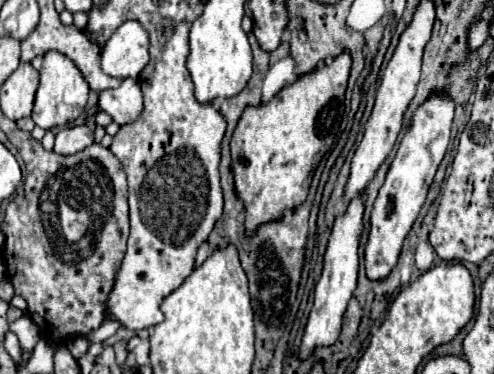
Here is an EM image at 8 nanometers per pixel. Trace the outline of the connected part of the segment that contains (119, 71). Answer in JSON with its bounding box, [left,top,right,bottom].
[102,22,150,78]

